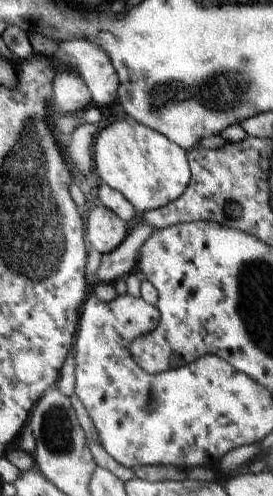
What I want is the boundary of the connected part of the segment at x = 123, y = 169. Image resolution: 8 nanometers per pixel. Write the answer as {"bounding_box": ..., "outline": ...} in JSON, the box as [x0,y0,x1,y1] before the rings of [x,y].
{"bounding_box":[94,120,191,212],"outline":[[[131,120],[114,122],[94,136],[94,162],[103,183],[117,190],[142,212],[151,211],[180,198],[191,179],[187,152],[166,136]]]}

